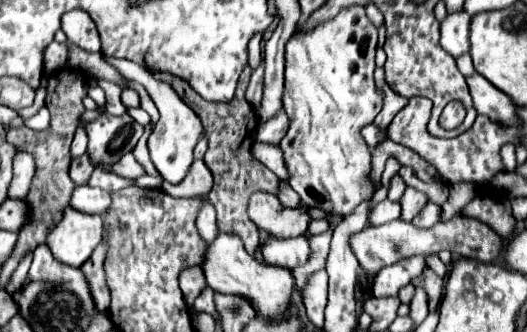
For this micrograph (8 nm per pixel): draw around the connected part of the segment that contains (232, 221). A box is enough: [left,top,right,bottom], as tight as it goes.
[152,66,278,254]

